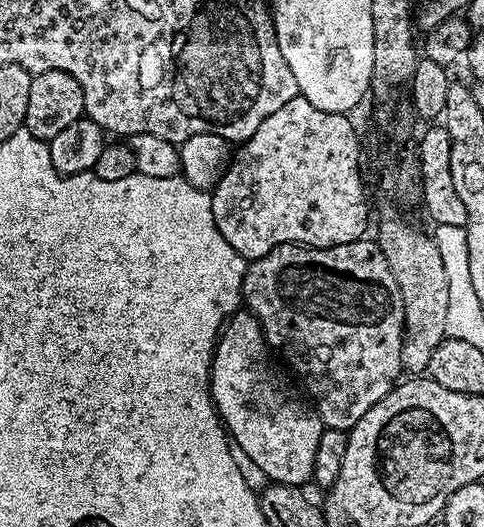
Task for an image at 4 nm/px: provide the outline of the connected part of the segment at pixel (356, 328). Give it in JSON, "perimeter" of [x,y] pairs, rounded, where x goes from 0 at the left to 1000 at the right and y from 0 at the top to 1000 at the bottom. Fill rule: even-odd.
{"perimeter":[[[748,450],[723,461],[692,465],[690,469],[626,469],[620,461],[587,461],[576,465],[568,472],[560,472],[560,480],[521,493],[508,505],[498,565],[504,581],[521,590],[523,600],[529,605],[537,605],[539,622],[558,660],[574,676],[581,672],[597,687],[599,698],[595,696],[595,702],[607,713],[614,710],[622,717],[622,727],[630,732],[632,742],[628,748],[643,759],[655,789],[663,793],[665,805],[678,816],[719,820],[721,812],[738,805],[742,791],[750,791],[750,784],[758,784],[758,776],[767,776],[767,769],[781,765],[802,742],[812,740],[822,725],[824,713],[820,710],[831,710],[833,704],[829,693],[833,632],[837,630],[833,564],[824,556],[824,541],[816,533],[816,518],[808,518],[808,503],[800,503],[800,488],[791,488],[787,467],[769,452]]]}

